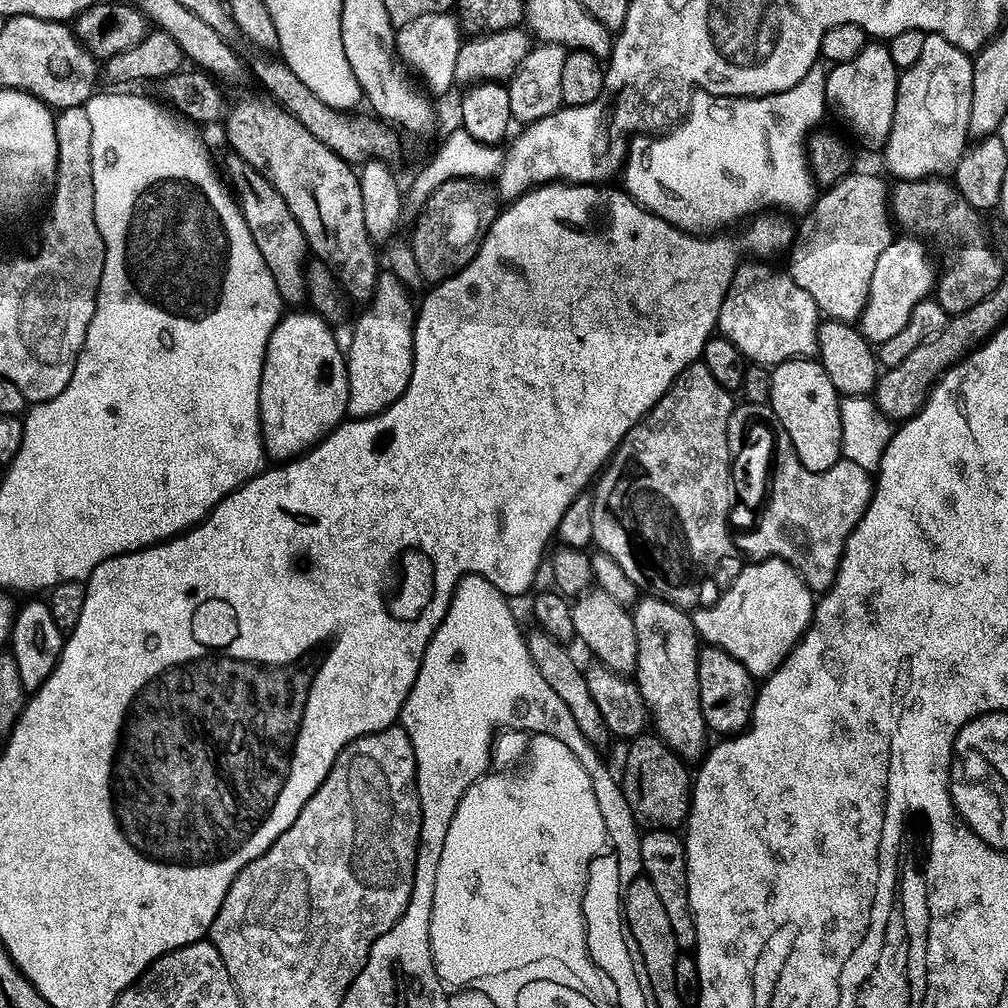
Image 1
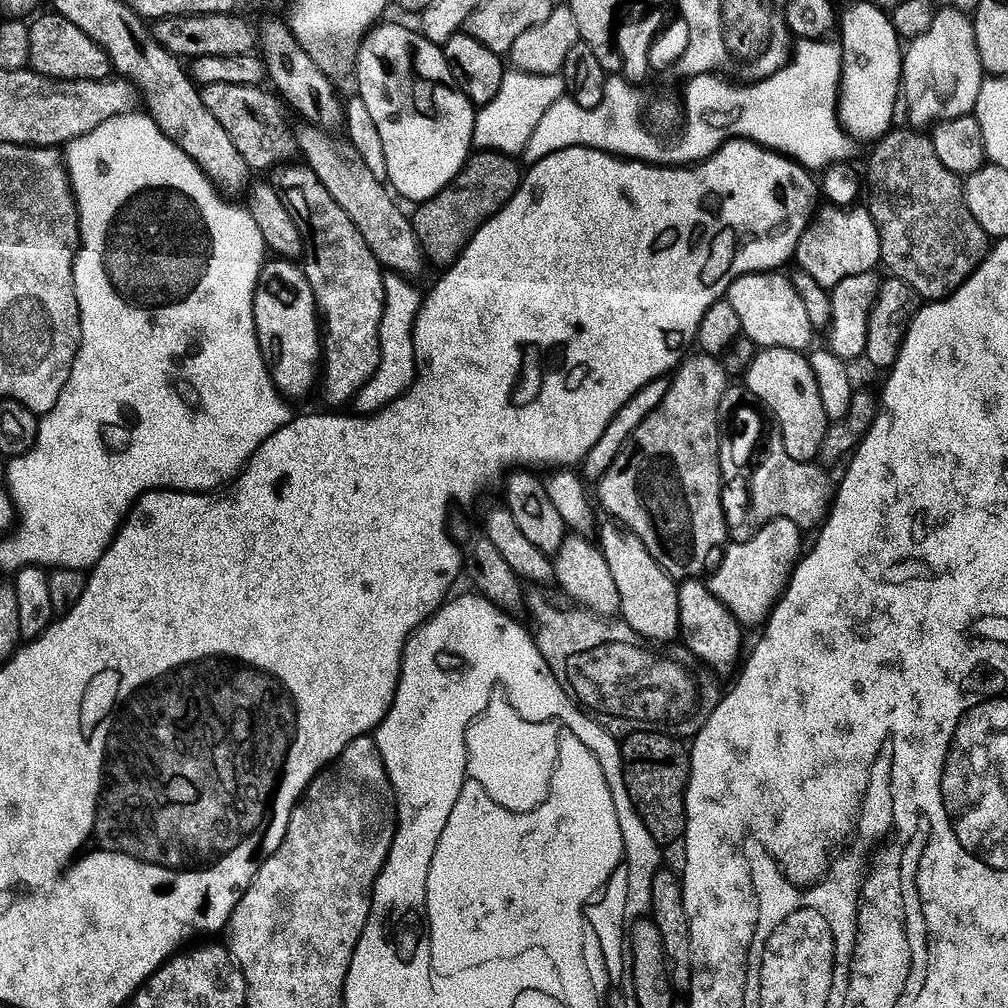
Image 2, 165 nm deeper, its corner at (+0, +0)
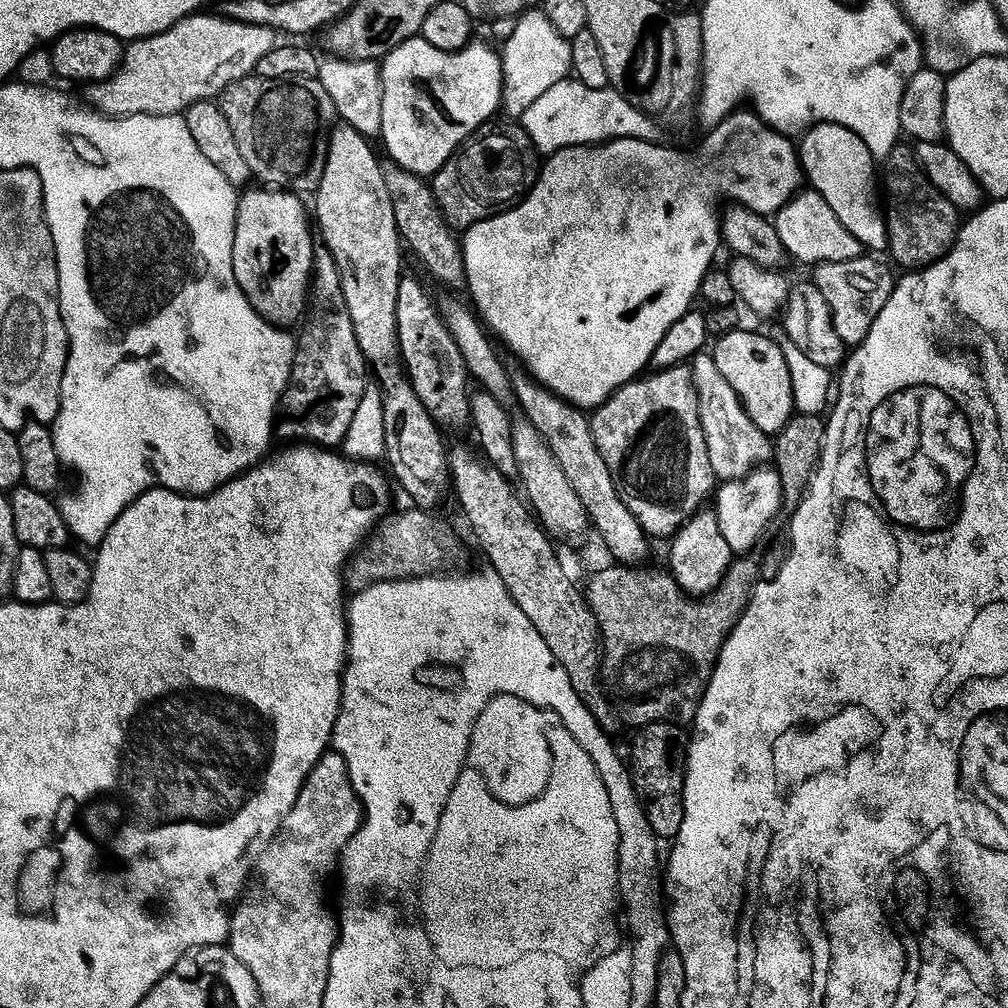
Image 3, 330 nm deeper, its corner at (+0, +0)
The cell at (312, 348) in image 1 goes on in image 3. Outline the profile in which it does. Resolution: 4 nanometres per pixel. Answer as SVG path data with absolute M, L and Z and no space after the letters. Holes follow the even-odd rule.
M267 186L255 187L241 191L236 201L236 221L232 243L234 278L242 294L246 294L252 309L261 318L277 326L292 326L304 315L312 279L312 249L314 247L312 236L314 240L314 232L310 227L310 216L309 213L308 216L304 213L304 204L300 201L303 199L297 193Z

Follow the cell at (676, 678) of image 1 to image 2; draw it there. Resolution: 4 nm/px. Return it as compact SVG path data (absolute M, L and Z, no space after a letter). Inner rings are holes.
M608 518L599 525L600 540L598 547L610 566L610 575L614 577L614 586L618 586L620 595L619 619L627 622L646 642L652 640L676 640L680 631L678 622L678 584L670 574L654 562L654 554L642 546L642 538L622 524Z

